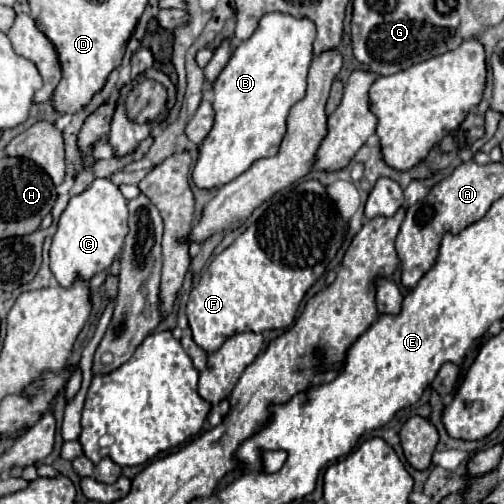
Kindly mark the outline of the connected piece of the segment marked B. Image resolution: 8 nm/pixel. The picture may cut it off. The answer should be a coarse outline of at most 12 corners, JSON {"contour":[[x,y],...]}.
{"contour":[[261,18],[213,82],[191,180],[221,188],[277,154],[315,24]]}

